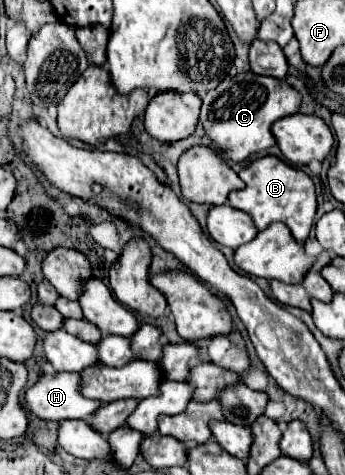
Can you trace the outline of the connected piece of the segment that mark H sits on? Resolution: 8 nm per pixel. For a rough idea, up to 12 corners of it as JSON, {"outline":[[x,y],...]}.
{"outline":[[79,373],[41,375],[25,407],[45,421],[85,421],[99,401]]}

